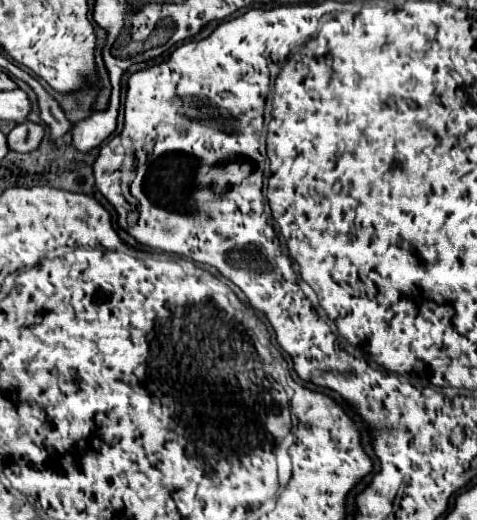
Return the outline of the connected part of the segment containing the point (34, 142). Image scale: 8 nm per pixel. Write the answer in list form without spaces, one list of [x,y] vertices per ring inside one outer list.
[[[23,122],[23,124],[17,124],[9,132],[7,144],[9,144],[9,150],[13,152],[31,152],[39,146],[43,136],[45,136],[43,126],[33,124],[33,122]]]

